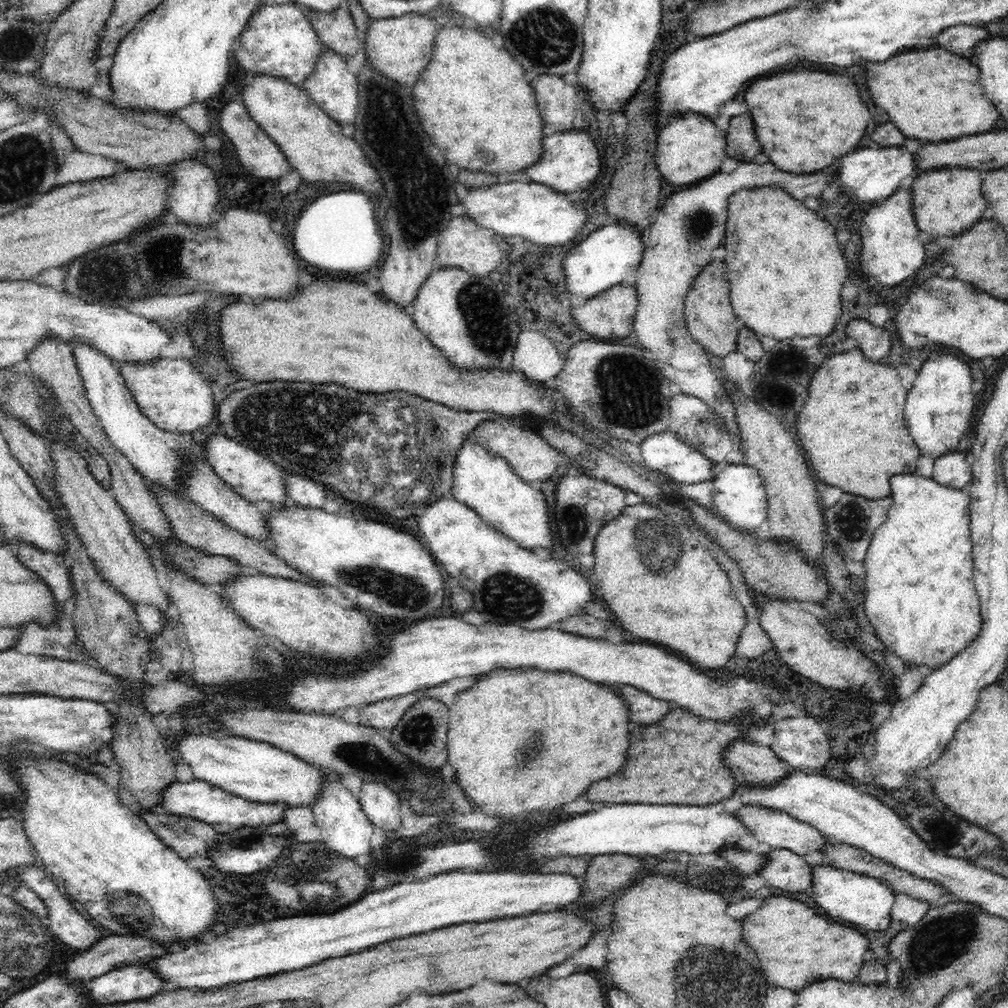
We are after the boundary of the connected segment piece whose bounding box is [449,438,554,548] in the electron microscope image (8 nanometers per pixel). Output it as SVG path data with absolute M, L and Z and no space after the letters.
M469 438L458 451L453 468L453 485L450 494L460 504L467 504L488 526L517 542L522 548L552 548L554 534L548 516L548 502L542 491L532 490L528 482L522 480L509 465L509 462L490 454L478 441Z

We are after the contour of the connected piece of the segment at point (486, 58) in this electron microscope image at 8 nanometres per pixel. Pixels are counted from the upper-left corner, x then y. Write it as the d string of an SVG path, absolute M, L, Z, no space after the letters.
M444 28L438 38L433 41L434 44L438 46L436 48L436 54L432 56L428 68L422 72L422 76L418 78L416 86L414 86L414 108L418 112L418 118L420 118L420 124L424 126L426 134L430 137L432 143L436 144L442 152L444 152L444 157L450 162L450 164L456 164L459 166L460 172L458 173L457 180L460 184L463 184L466 188L482 188L484 185L496 184L498 183L499 174L516 173L520 176L520 173L524 168L536 164L536 160L540 160L540 154L542 149L542 128L544 128L543 116L538 111L536 104L536 94L532 90L532 86L526 82L526 76L524 76L524 68L520 68L520 64L516 64L516 60L506 52L506 50L498 50L490 38L486 38L484 34L478 34L476 30L468 30L468 28Z

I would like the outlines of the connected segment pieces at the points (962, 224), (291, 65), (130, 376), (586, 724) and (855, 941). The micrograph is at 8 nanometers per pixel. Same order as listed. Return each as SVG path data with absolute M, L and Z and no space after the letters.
M952 166L926 170L911 178L912 212L917 227L930 236L958 236L960 232L972 228L972 224L976 224L986 210L980 171Z
M292 3L262 6L258 14L252 15L252 22L239 36L240 46L234 50L238 64L258 75L268 75L286 79L301 86L308 74L316 69L316 60L320 58L323 44L318 41L310 18L303 7Z
M157 357L156 360L118 362L117 370L142 414L158 428L166 432L192 433L214 420L216 404L210 383L186 359Z
M499 668L499 670L494 670L487 672L486 675L478 675L477 682L472 684L466 690L460 691L453 700L453 703L450 707L444 705L442 701L438 699L434 699L432 697L422 697L419 701L416 701L406 712L402 715L402 718L397 722L397 725L394 728L391 728L391 737L389 741L393 745L396 751L400 751L402 756L405 756L406 759L413 762L414 767L416 768L430 768L430 770L436 770L436 772L431 772L433 776L439 775L442 772L442 766L445 762L449 762L450 765L454 766L454 770L458 770L456 772L456 776L458 776L458 782L460 782L460 786L464 788L464 792L468 794L468 798L476 804L476 806L480 806L478 810L482 810L484 814L490 814L490 816L506 816L506 818L514 818L514 820L532 820L532 818L540 818L540 816L548 816L547 820L550 820L550 814L557 814L560 816L560 807L563 807L564 804L571 803L573 800L576 800L580 795L584 794L586 790L588 790L592 784L596 784L600 780L606 780L610 778L610 776L616 775L620 770L624 767L624 762L628 753L629 743L630 743L630 733L631 733L631 720L630 713L628 713L628 705L626 705L626 701L622 698L622 695L618 693L618 691L612 689L610 685L605 685L604 683L592 683L589 680L582 679L581 676L573 675L569 671L560 671L554 673L546 673L544 671L538 671L536 669L520 669L520 670L508 670Z
M772 896L756 912L748 914L742 920L742 926L744 940L760 958L766 980L772 986L800 990L806 984L826 978L844 982L854 982L858 978L860 983L868 985L880 985L886 981L884 962L867 960L868 964L864 964L864 954L869 948L864 934L838 922L830 922L826 916L814 914L814 908L796 899Z

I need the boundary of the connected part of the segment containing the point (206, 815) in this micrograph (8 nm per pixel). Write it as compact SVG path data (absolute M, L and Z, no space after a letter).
M200 780L186 782L174 782L166 791L162 792L162 803L160 810L177 816L191 817L207 824L229 824L230 826L244 827L267 827L270 824L284 822L284 812L290 806L287 804L266 804L262 802L249 801L240 796L213 787L212 784Z

